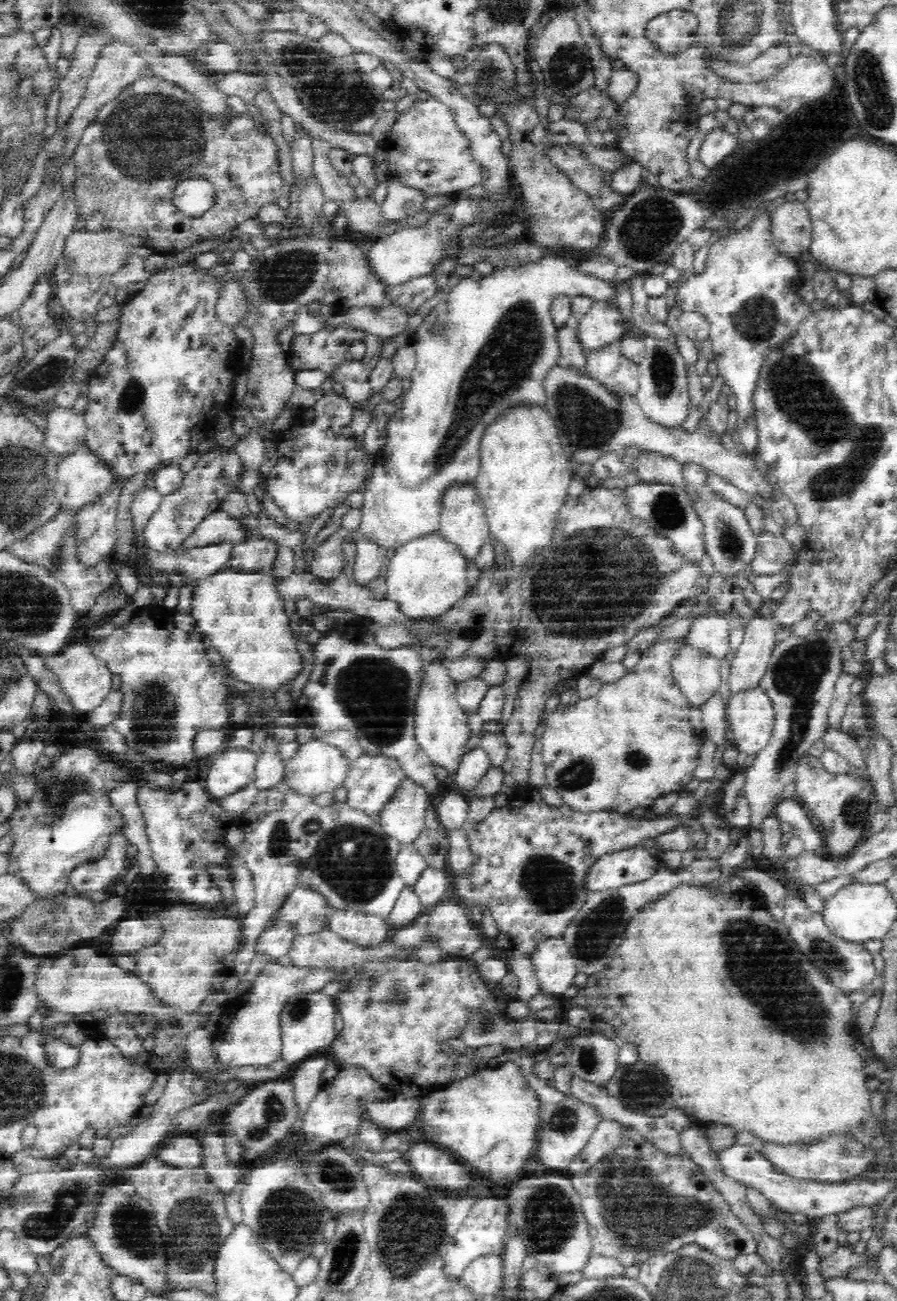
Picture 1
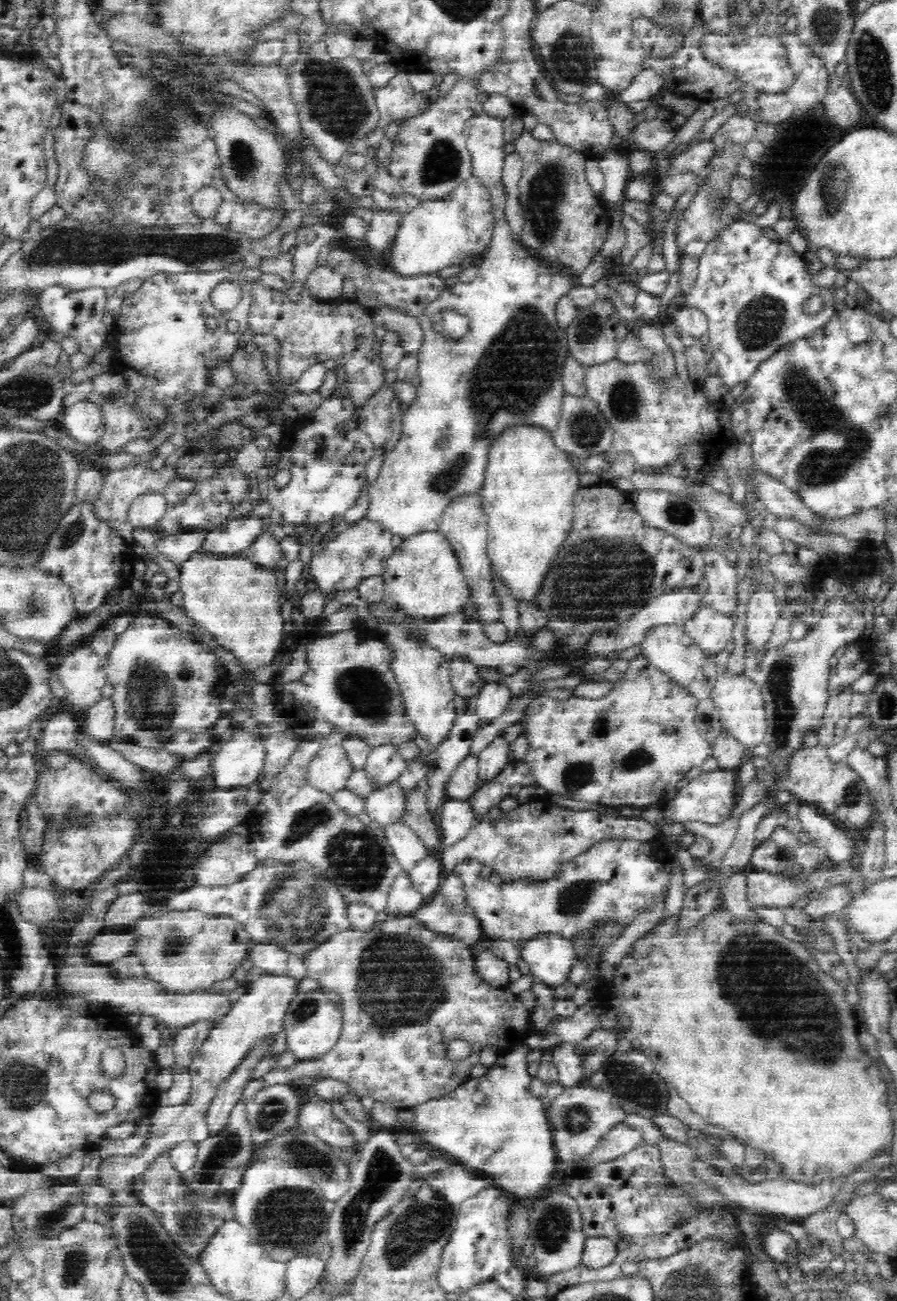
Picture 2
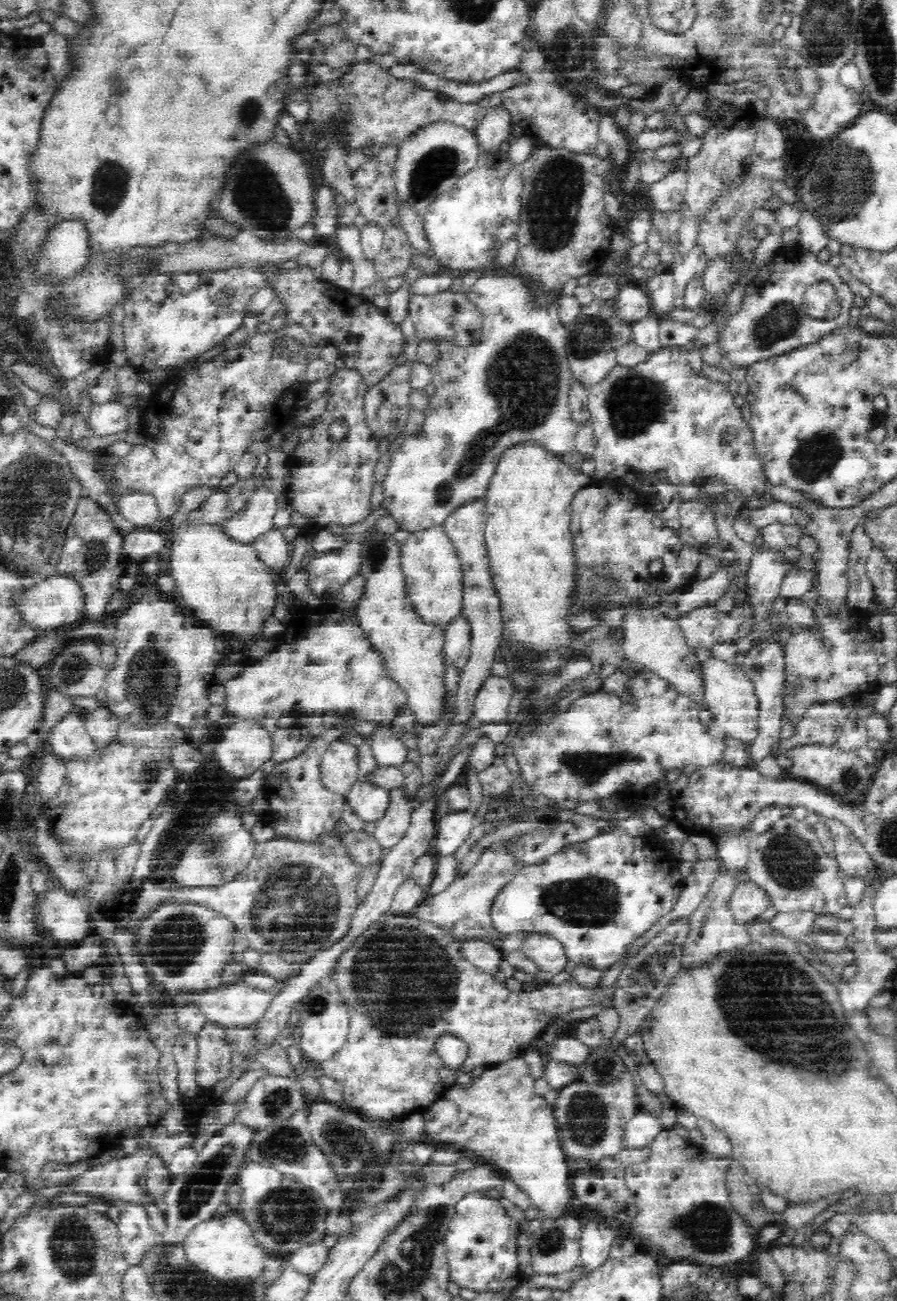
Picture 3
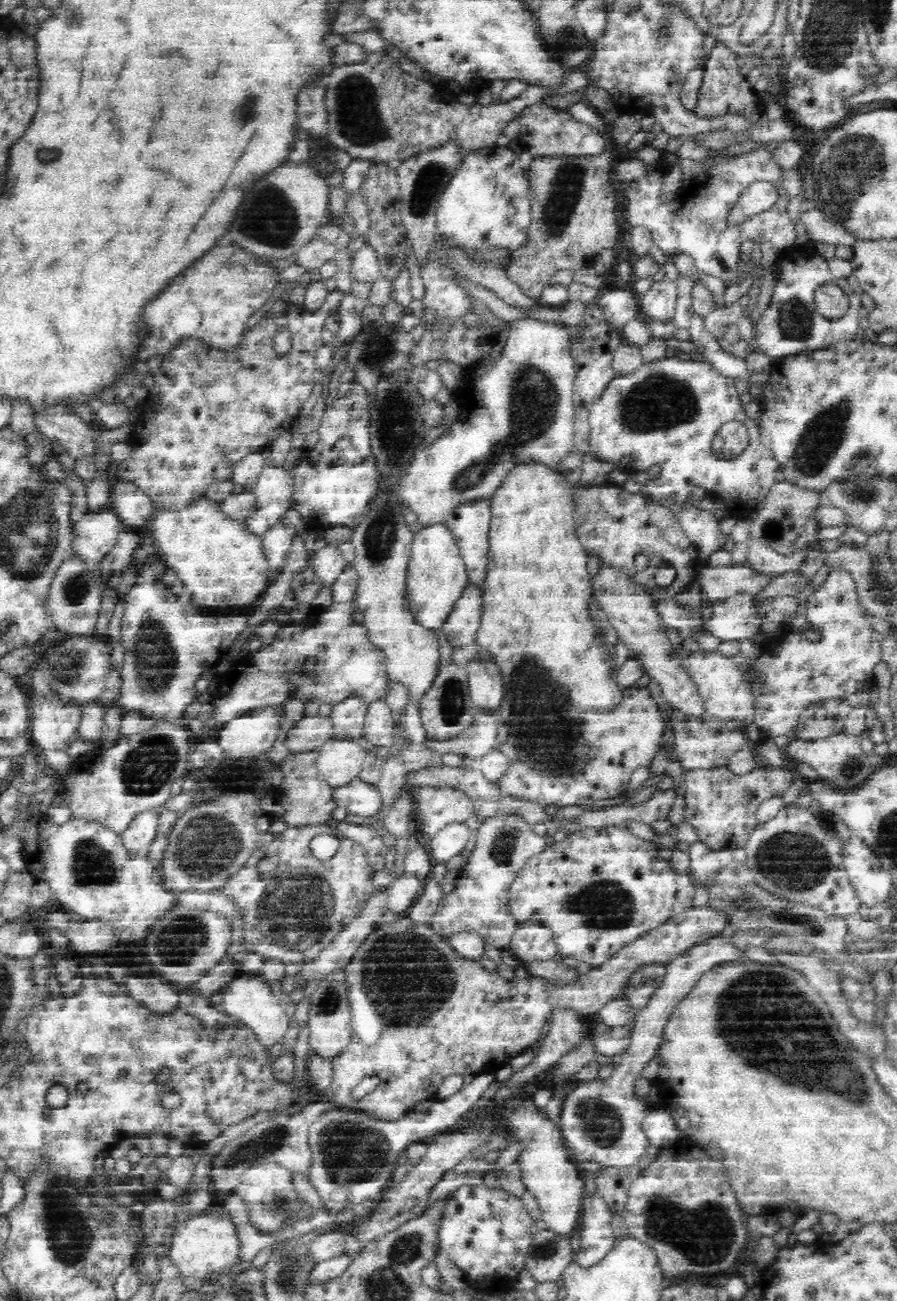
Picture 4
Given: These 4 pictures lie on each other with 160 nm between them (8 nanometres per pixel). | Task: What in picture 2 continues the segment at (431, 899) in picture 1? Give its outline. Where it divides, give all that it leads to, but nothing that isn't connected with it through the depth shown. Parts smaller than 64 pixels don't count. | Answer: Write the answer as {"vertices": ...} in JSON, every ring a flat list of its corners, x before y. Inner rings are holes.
{"vertices":[[430,853,422,856,414,862,406,875,414,883,414,886,428,898,440,888,440,862]]}

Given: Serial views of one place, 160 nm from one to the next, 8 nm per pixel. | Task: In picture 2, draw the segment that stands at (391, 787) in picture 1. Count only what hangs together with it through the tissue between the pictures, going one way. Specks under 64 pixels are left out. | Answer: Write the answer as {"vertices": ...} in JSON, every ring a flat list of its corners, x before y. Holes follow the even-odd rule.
{"vertices":[[386,742,372,746,365,772,386,785,390,778,397,778,406,768,406,760,396,751,395,745,392,742]]}

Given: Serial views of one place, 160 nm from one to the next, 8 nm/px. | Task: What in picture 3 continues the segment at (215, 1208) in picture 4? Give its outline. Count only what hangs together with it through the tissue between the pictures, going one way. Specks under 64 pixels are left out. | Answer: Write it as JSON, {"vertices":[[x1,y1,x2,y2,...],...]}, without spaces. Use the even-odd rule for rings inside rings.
{"vertices":[[227,1209,218,1217,196,1222,182,1238,180,1250,185,1262,194,1266,202,1274,210,1274,221,1280,231,1280,240,1276,259,1276,265,1267,273,1281,285,1269,283,1259,273,1258,253,1235,251,1226,232,1209]]}

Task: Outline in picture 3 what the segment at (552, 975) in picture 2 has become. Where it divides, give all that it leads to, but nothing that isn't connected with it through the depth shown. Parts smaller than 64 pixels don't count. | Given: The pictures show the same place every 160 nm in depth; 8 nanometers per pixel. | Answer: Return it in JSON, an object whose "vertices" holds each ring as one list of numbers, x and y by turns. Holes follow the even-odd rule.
{"vertices":[[513,931,506,933,502,940,501,951,511,948,522,950,541,970,558,973,563,969,567,958,562,945,549,933,539,931]]}

